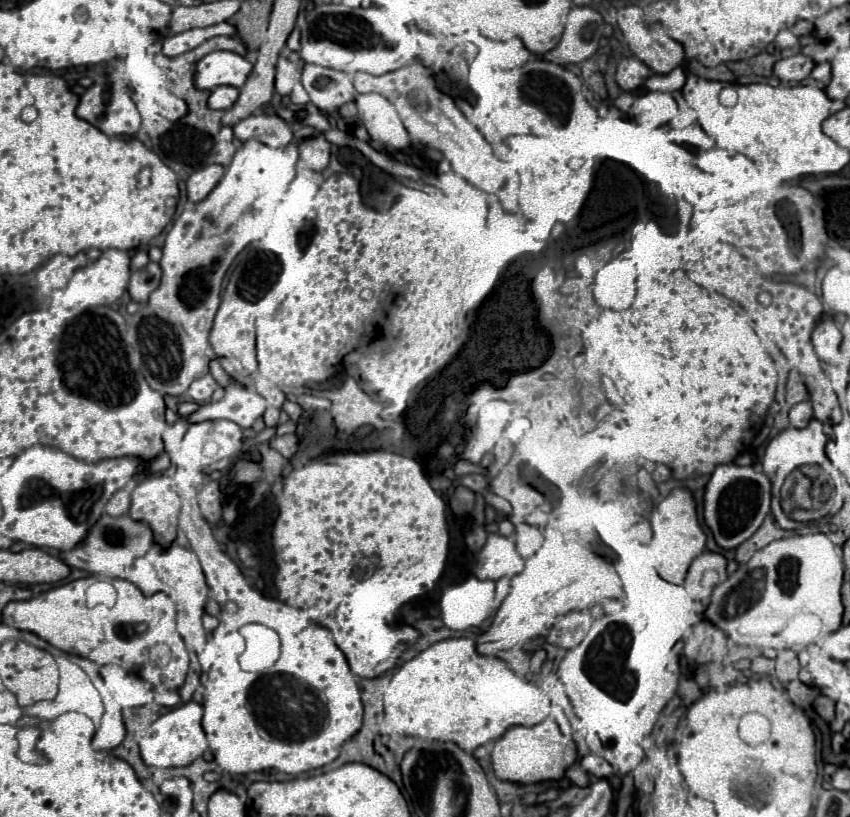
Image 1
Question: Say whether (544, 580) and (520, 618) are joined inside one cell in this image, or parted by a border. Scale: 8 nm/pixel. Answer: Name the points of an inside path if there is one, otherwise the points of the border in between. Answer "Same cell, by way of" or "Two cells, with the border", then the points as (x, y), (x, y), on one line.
Same cell, by way of (520, 611)

